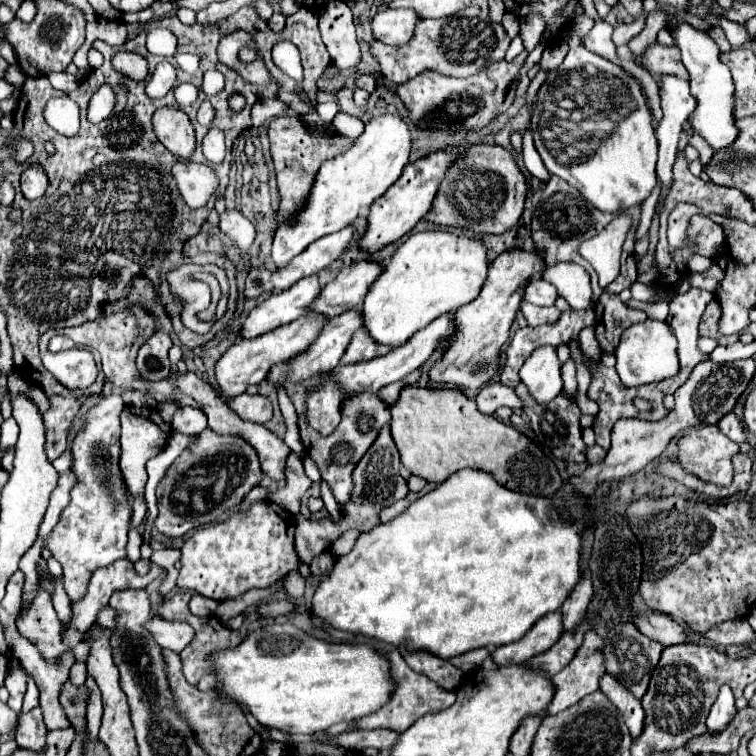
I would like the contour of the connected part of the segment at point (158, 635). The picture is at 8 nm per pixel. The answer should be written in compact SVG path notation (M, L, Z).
M152 616L150 622L144 624L144 628L154 634L152 638L162 648L170 648L174 652L184 650L184 646L194 636L194 630L192 630L190 624L184 624L184 622L178 622L178 620L162 620L158 616Z

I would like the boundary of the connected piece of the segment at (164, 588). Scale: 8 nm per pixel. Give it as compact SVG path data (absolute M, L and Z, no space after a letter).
M170 568L170 570L168 570L168 576L162 580L162 584L160 584L160 588L158 588L158 592L160 592L162 596L166 596L166 594L176 586L176 576L178 576L178 570L176 570L176 568Z

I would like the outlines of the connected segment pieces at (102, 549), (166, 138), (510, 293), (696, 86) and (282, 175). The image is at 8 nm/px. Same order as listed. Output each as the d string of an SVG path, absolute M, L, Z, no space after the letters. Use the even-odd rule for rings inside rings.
M116 394L104 396L100 400L98 406L90 408L88 416L86 416L86 426L78 432L78 436L74 438L72 444L72 452L74 452L74 474L78 476L78 484L72 488L70 496L70 504L64 508L64 512L60 514L60 522L56 524L54 532L46 538L46 540L36 540L38 548L42 548L42 544L48 546L48 550L52 552L52 556L62 564L64 568L64 588L66 594L70 596L72 602L76 602L76 598L80 598L84 594L84 588L88 584L88 578L92 576L92 570L108 566L112 562L116 562L118 558L126 556L126 534L130 530L130 516L132 516L132 508L130 508L130 498L126 494L126 486L122 480L122 472L118 468L118 458L120 458L120 412L126 408L124 400Z
M158 108L152 116L152 126L158 140L176 156L190 158L196 142L194 142L194 128L180 108Z
M510 250L502 252L490 266L486 282L474 302L462 306L454 314L454 328L450 334L448 348L444 350L442 358L436 360L428 372L430 384L450 384L456 388L472 388L480 390L490 382L498 382L500 376L500 360L502 360L502 346L508 340L510 326L514 316L522 304L524 282L532 278L540 278L544 268L544 260L536 250Z
M668 20L666 28L674 36L676 46L682 52L682 62L684 62L686 70L690 72L690 94L698 102L698 106L696 106L696 110L694 110L694 114L690 118L692 128L708 140L709 146L713 150L720 150L724 146L730 146L738 136L738 130L736 130L734 118L732 118L734 84L732 84L732 76L730 76L728 66L724 66L718 60L720 50L716 46L716 42L706 32L696 30L686 22L674 24L672 20Z
M280 116L274 118L268 124L268 136L270 136L270 152L276 166L276 178L280 188L280 210L278 210L278 222L284 222L284 218L292 218L296 210L302 206L304 198L308 196L308 188L312 188L312 178L316 176L316 170L322 162L346 152L352 146L350 138L344 136L332 136L332 138L316 138L308 136L308 130L304 130L298 116ZM310 158L310 162L306 162Z

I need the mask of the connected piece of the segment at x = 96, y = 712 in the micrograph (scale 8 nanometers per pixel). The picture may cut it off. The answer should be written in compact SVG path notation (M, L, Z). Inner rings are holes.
M87 675L85 686L90 692L86 714L88 733L90 737L96 738L101 725L103 712L101 692L98 689L95 680L89 675Z

